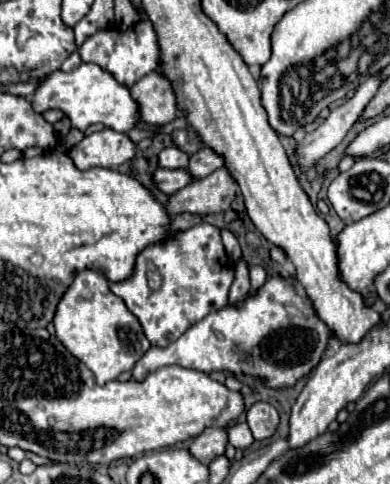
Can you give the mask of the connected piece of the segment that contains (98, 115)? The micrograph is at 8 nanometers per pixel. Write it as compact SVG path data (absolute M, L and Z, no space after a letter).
M82 63L74 71L54 71L48 75L48 79L36 89L32 105L36 113L42 113L46 109L60 109L64 111L72 127L78 131L86 131L94 123L102 123L106 127L112 127L114 131L130 131L140 123L140 105L136 99L132 99L132 93L126 85L118 83L112 75L102 71L94 63Z

